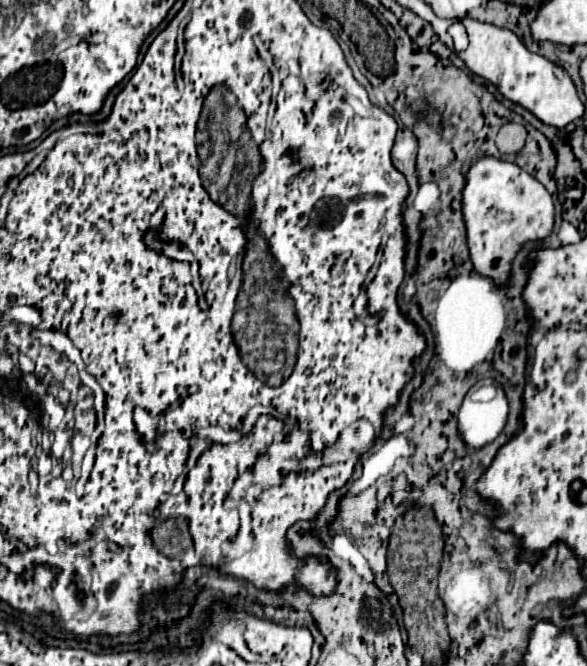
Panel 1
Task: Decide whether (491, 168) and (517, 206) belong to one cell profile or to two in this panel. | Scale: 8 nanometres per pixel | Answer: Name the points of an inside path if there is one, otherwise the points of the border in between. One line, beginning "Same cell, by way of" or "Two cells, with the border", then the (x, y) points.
Same cell, by way of (505, 187)

